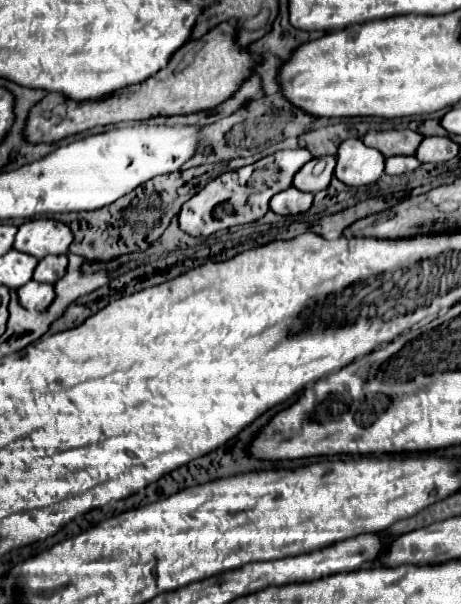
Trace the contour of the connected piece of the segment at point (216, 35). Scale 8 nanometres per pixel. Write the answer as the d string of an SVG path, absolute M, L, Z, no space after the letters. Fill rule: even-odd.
M226 21L210 29L204 37L180 47L170 63L152 75L150 79L114 91L110 97L96 101L70 101L64 95L48 93L40 103L36 103L24 125L24 139L32 145L36 143L56 143L68 135L80 133L94 125L112 125L120 121L142 121L158 115L190 115L198 111L210 111L226 101L246 77L250 77L252 67L260 61L236 45L236 23Z

